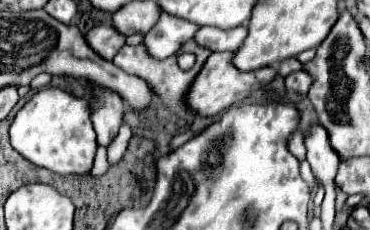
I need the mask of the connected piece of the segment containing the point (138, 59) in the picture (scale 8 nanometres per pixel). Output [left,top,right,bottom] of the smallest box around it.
[113,41,211,121]

